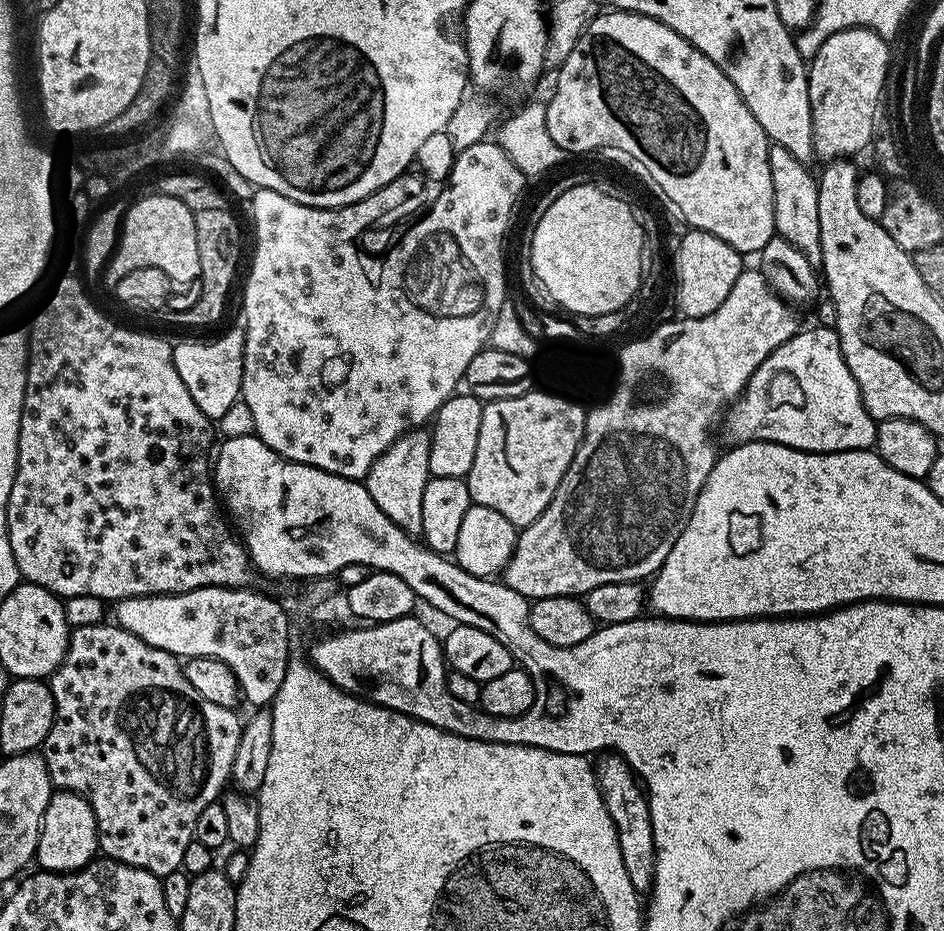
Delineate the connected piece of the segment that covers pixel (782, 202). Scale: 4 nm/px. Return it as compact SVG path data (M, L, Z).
M772 144L769 147L770 178L774 182L774 222L776 235L790 242L810 262L817 266L822 265L822 229L818 227L818 180L808 169L805 161L794 158L790 150Z

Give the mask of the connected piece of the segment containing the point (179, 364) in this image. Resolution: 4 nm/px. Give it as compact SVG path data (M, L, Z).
M236 326L229 330L225 336L220 336L217 340L184 340L181 344L178 342L172 344L172 357L174 358L174 366L178 370L178 375L182 377L182 382L186 382L186 390L190 390L190 398L194 398L194 402L198 406L198 410L202 410L202 414L206 414L209 420L219 422L222 414L226 414L229 406L234 406L234 402L241 399L240 387L242 386L242 374L244 373L244 329Z

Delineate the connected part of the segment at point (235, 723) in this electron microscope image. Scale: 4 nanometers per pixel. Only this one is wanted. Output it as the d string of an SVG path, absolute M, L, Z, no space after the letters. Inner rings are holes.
M105 622L94 626L78 626L68 633L68 645L62 662L52 672L47 681L48 689L54 694L54 726L50 726L50 734L46 734L42 745L42 755L46 770L52 779L53 789L62 792L73 792L82 798L94 810L96 819L96 835L98 848L109 860L117 860L126 866L138 866L150 874L161 878L172 872L181 871L182 854L186 854L186 846L194 839L195 822L202 810L209 804L219 801L222 793L229 787L232 767L234 766L234 750L238 750L242 720L235 715L233 709L218 706L202 698L194 686L186 679L181 657L170 654L166 650L158 650L142 638L130 634L130 630L120 627L115 622Z

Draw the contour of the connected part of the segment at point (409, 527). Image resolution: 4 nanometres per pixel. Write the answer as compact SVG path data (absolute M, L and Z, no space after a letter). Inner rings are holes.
M427 431L405 432L381 454L374 466L370 466L366 477L368 493L370 498L374 498L374 502L378 502L378 510L382 510L382 514L386 514L390 522L397 524L413 538L422 533L422 494L430 479L428 467L431 441L431 435Z

